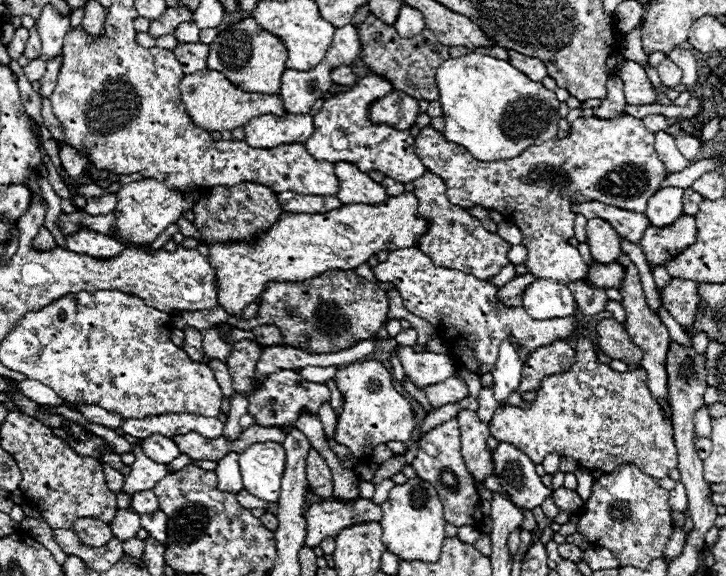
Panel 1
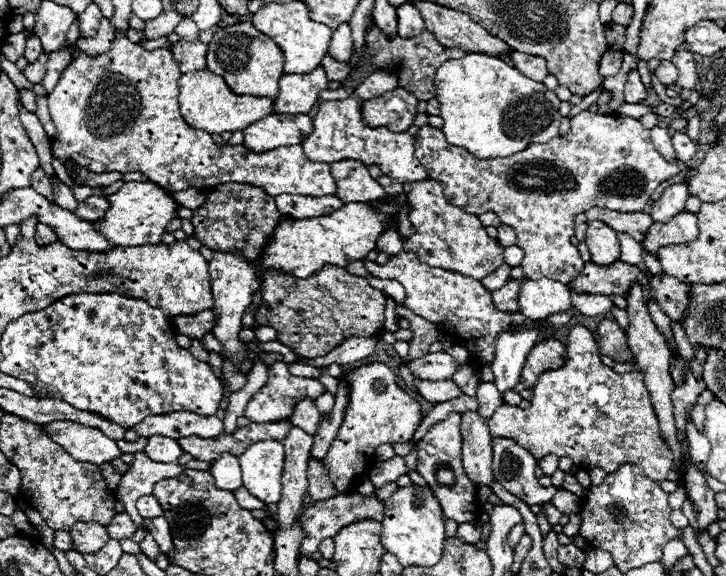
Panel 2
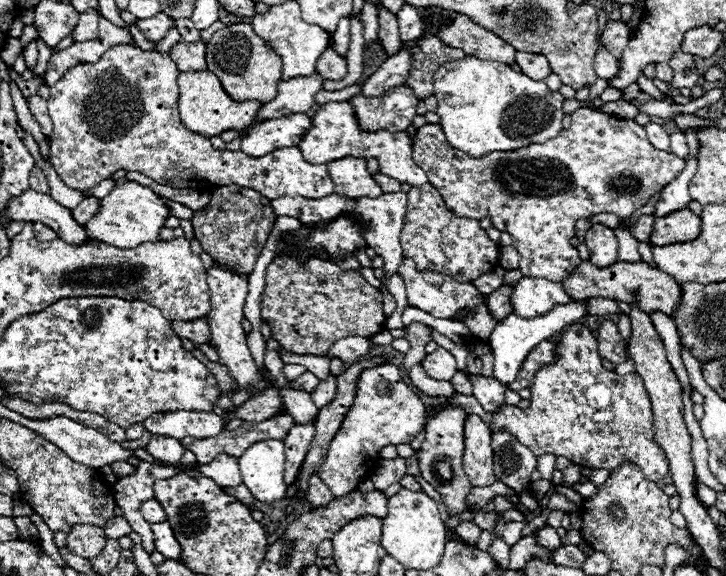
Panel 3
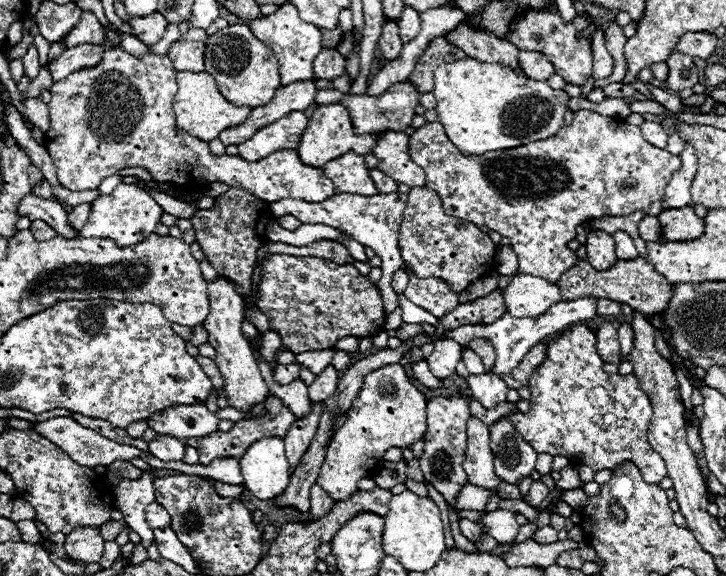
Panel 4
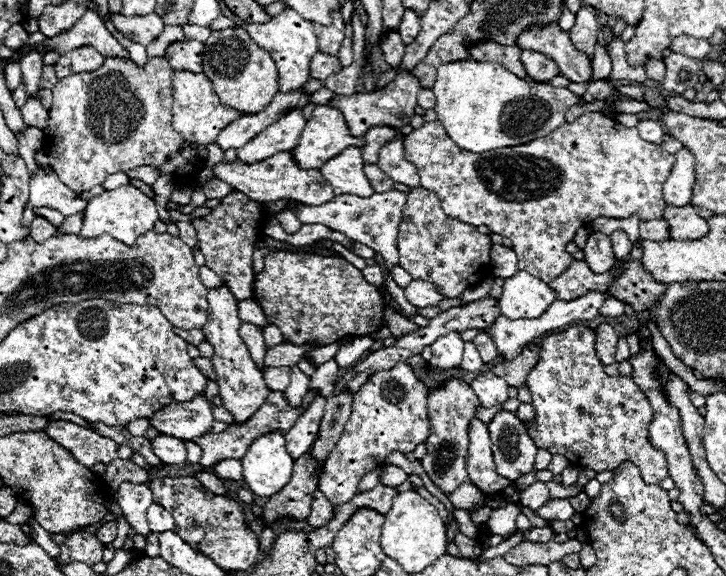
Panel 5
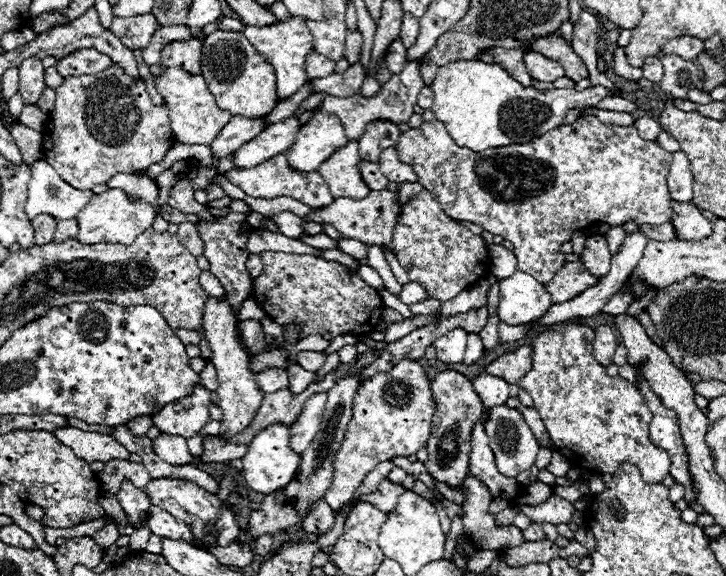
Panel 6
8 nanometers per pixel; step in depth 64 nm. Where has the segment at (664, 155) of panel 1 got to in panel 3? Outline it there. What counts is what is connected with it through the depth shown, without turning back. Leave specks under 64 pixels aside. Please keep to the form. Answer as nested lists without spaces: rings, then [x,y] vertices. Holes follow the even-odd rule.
[[[650,122],[650,124],[644,126],[644,130],[646,130],[648,142],[652,142],[652,146],[656,146],[658,150],[664,150],[664,152],[670,150],[670,136],[668,136],[668,132],[660,124]]]

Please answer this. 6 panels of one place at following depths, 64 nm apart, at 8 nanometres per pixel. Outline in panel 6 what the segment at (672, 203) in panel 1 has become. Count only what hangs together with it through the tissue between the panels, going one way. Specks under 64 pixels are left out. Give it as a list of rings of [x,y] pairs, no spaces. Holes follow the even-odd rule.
[[[674,152],[672,154],[672,166],[670,166],[670,174],[668,174],[668,192],[672,196],[672,200],[684,204],[684,202],[692,202],[692,184],[694,184],[694,176],[690,170],[690,160],[686,158],[684,152]]]

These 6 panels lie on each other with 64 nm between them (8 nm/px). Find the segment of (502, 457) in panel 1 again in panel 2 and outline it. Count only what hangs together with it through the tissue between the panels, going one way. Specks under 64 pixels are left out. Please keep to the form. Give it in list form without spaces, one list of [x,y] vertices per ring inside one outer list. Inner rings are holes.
[[[494,438],[494,480],[500,482],[508,492],[524,500],[526,504],[544,504],[548,502],[558,487],[544,487],[538,484],[538,478],[534,476],[536,458],[528,454],[518,442],[512,442],[512,438]]]

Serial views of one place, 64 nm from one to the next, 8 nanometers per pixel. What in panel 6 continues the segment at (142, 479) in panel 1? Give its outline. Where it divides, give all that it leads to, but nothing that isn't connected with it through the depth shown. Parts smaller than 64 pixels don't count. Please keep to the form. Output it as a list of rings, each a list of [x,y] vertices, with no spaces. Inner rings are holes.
[[[124,480],[118,490],[118,494],[116,494],[116,498],[118,498],[122,510],[126,512],[128,520],[132,522],[132,526],[134,526],[134,528],[144,526],[144,524],[142,524],[142,516],[144,516],[144,512],[148,512],[148,508],[150,508],[150,500],[148,500],[148,496],[144,494],[144,490],[136,488],[130,480]]]

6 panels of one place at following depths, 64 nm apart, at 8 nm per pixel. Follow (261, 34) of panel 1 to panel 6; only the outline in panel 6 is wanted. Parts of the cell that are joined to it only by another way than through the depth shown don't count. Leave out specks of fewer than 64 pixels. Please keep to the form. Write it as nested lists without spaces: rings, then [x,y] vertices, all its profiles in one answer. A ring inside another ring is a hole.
[[[216,30],[202,42],[202,76],[206,80],[208,90],[216,98],[216,104],[220,110],[228,110],[232,116],[244,116],[244,118],[264,118],[270,114],[270,110],[276,104],[276,76],[274,68],[254,50],[254,46],[246,40],[242,32],[228,32],[228,30]]]

